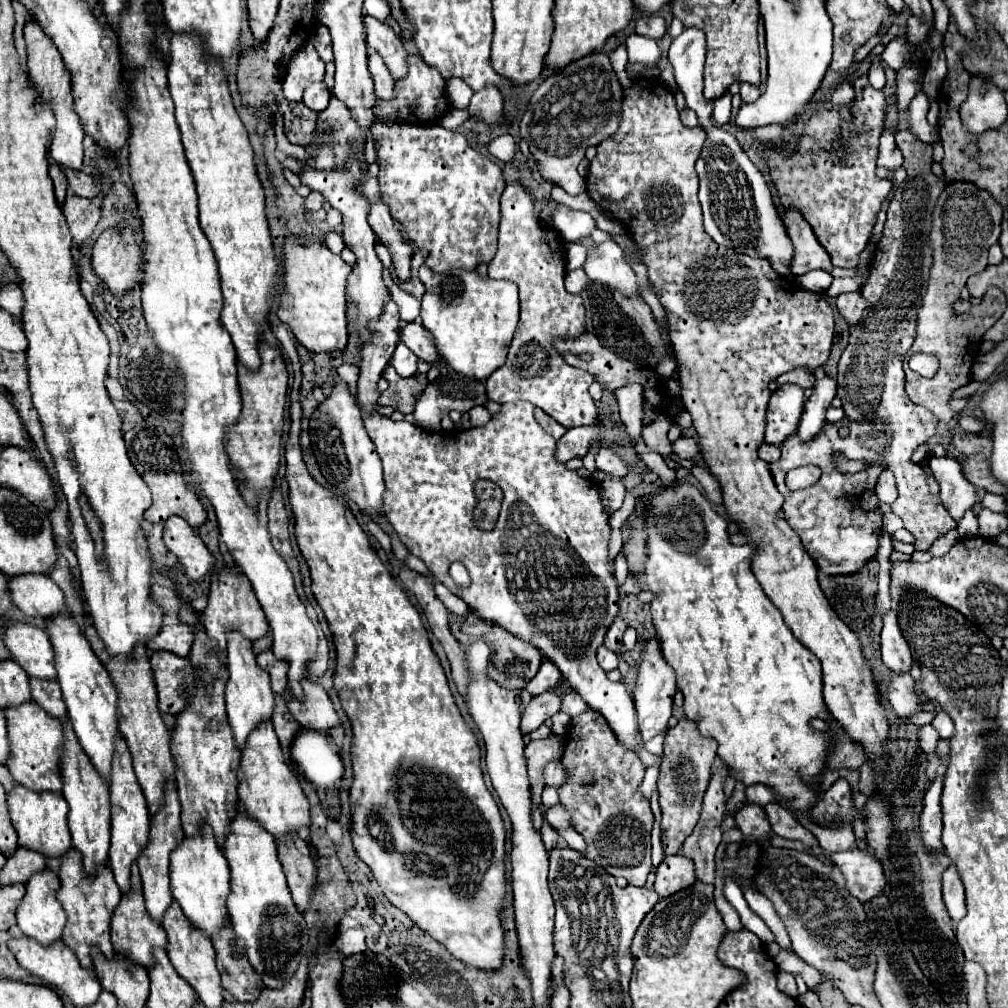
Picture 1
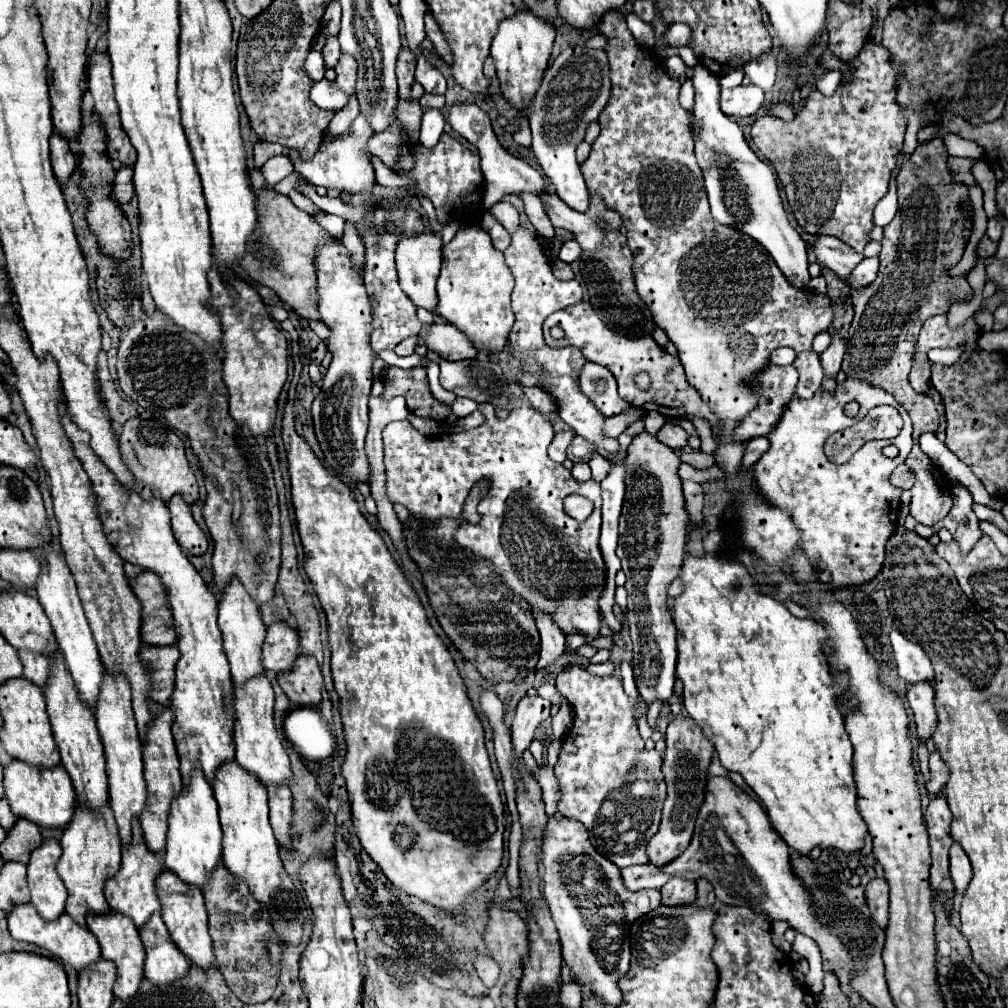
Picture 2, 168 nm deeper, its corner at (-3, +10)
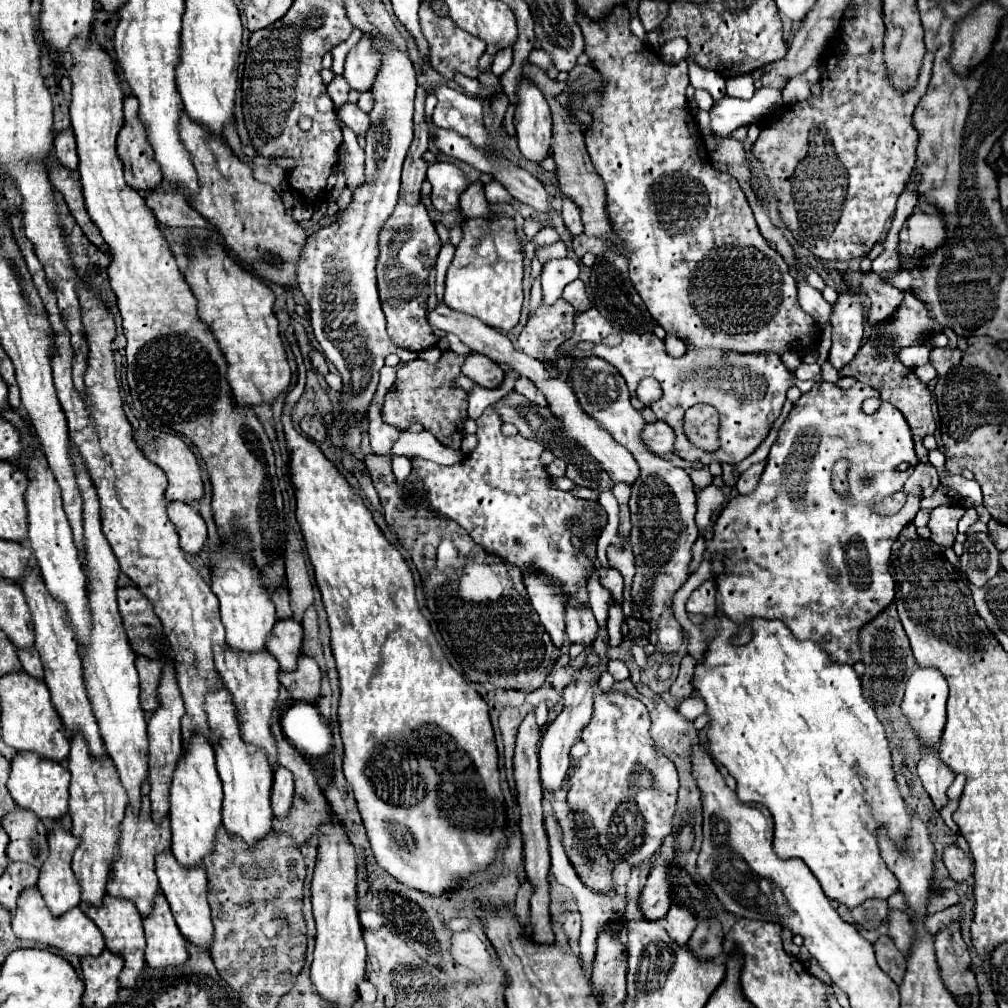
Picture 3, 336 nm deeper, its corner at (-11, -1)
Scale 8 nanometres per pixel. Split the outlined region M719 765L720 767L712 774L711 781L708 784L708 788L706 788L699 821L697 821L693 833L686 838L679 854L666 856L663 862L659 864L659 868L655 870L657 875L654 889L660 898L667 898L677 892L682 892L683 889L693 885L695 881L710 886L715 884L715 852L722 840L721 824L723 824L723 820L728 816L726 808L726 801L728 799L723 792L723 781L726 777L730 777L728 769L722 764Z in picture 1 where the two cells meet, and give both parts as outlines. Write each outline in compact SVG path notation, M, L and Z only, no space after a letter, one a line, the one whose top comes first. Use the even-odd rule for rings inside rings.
M719 765L720 767L712 774L711 781L708 784L708 788L706 788L699 821L697 821L693 833L686 838L680 851L680 853L684 853L685 857L692 860L695 868L696 881L710 886L715 884L716 864L714 858L717 846L720 845L719 843L722 840L721 824L723 824L723 820L728 816L728 810L726 808L726 801L728 799L723 792L723 781L726 777L730 777L730 773L724 765Z
M684 853L666 856L658 867L655 870L654 889L660 898L682 892L696 881L693 862Z

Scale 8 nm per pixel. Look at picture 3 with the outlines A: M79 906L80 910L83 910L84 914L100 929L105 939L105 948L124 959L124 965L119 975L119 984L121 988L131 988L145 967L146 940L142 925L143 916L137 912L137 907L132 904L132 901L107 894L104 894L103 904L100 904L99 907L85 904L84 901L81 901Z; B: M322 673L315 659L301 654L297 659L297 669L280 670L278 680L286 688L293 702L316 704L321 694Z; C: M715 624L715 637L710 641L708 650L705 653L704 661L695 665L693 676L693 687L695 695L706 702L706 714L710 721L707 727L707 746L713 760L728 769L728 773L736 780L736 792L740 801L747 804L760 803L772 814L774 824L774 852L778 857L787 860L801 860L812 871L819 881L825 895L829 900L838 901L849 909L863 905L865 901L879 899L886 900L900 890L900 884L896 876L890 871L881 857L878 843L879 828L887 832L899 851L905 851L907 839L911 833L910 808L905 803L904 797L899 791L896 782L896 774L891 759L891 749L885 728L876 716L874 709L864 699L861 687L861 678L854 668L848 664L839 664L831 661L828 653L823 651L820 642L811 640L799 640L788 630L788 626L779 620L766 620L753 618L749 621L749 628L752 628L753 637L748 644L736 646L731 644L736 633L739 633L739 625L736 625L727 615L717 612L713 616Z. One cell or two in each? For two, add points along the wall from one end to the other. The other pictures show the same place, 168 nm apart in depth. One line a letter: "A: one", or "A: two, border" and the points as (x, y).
A: one
B: one
C: one

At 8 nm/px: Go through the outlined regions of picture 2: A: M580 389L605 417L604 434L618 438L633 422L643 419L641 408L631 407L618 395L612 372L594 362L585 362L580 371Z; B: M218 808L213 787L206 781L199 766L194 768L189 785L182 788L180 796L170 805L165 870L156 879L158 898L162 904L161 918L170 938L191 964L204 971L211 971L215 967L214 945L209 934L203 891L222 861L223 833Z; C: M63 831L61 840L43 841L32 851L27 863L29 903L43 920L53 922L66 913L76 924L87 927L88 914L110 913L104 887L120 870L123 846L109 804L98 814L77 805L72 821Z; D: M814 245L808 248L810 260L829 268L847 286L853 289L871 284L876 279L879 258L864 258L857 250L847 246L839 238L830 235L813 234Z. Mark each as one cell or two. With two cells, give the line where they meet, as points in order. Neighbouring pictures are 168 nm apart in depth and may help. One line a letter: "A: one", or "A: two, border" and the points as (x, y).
A: two, border (631, 407), (618, 413), (605, 417)
B: two, border (165, 869), (171, 870), (186, 884), (202, 891)
C: two, border (59, 841), (61, 856), (57, 860), (55, 869), (66, 891), (65, 912)
D: two, border (863, 257), (847, 275), (846, 279)

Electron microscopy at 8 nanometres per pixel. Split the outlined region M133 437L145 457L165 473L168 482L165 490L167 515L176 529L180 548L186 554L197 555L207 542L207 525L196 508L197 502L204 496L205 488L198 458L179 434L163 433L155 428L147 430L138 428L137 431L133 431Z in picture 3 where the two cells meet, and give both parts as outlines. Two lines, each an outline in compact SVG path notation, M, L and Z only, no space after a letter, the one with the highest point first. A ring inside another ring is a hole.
M140 429L133 431L133 437L141 452L148 457L152 464L158 465L167 478L165 497L167 502L180 501L187 505L196 506L197 502L204 496L204 485L201 466L195 453L183 441L179 434L163 433L159 429Z
M180 501L167 502L167 515L175 527L180 548L186 554L197 555L207 542L207 525L196 506Z

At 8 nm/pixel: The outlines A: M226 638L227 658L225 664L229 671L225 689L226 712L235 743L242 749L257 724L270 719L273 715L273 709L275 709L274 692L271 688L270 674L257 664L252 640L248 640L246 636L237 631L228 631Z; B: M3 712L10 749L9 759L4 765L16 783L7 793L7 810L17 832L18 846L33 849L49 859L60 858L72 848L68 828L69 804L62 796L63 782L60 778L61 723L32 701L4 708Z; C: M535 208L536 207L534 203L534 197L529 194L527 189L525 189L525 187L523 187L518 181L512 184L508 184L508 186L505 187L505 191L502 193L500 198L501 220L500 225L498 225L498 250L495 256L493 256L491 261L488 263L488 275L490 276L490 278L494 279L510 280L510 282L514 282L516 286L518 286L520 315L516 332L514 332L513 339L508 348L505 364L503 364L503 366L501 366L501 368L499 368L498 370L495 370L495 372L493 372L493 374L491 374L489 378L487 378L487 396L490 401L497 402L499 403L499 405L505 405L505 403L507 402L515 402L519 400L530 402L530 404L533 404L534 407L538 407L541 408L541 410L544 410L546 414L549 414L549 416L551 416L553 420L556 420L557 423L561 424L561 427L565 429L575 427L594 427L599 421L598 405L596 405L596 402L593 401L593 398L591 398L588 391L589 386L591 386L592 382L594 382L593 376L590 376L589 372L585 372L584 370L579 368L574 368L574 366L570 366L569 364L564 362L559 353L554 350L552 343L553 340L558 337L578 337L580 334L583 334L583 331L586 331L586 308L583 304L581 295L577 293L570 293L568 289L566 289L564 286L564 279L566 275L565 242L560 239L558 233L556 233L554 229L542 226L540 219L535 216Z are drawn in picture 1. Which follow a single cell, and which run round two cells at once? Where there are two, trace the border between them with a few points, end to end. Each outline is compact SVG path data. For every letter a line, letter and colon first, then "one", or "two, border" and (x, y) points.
A: one
B: two, border (16, 783), (36, 791), (50, 790), (61, 793)
C: one

